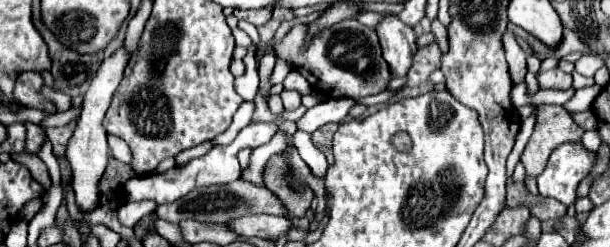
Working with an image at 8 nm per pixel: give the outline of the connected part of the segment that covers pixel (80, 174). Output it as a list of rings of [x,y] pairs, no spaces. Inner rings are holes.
[[[125,48],[117,50],[111,58],[107,58],[101,68],[97,70],[87,94],[85,94],[85,100],[83,100],[83,112],[77,120],[77,128],[73,132],[73,138],[69,140],[69,146],[67,146],[67,160],[71,164],[71,170],[73,170],[73,176],[71,176],[71,186],[73,186],[73,192],[75,192],[75,200],[77,200],[77,208],[81,214],[91,214],[97,206],[99,206],[99,180],[107,168],[107,160],[109,160],[109,146],[107,146],[107,132],[105,128],[101,126],[103,122],[103,116],[109,108],[109,102],[113,98],[113,92],[117,90],[121,78],[123,78],[123,70],[127,66],[127,60],[129,60],[129,54],[125,52]]]

